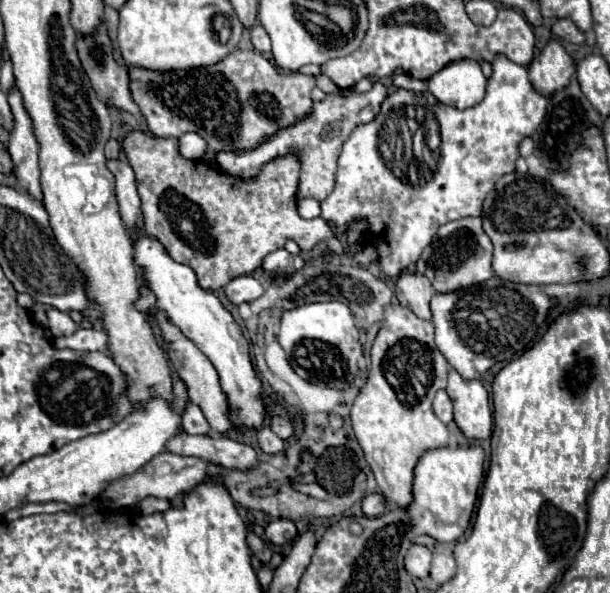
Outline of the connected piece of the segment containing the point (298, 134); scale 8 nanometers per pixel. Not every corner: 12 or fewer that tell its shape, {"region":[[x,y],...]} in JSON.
{"region":[[387,88],[327,94],[305,120],[253,152],[217,152],[227,174],[251,178],[297,150],[297,198],[325,200],[355,126],[377,116]]}

